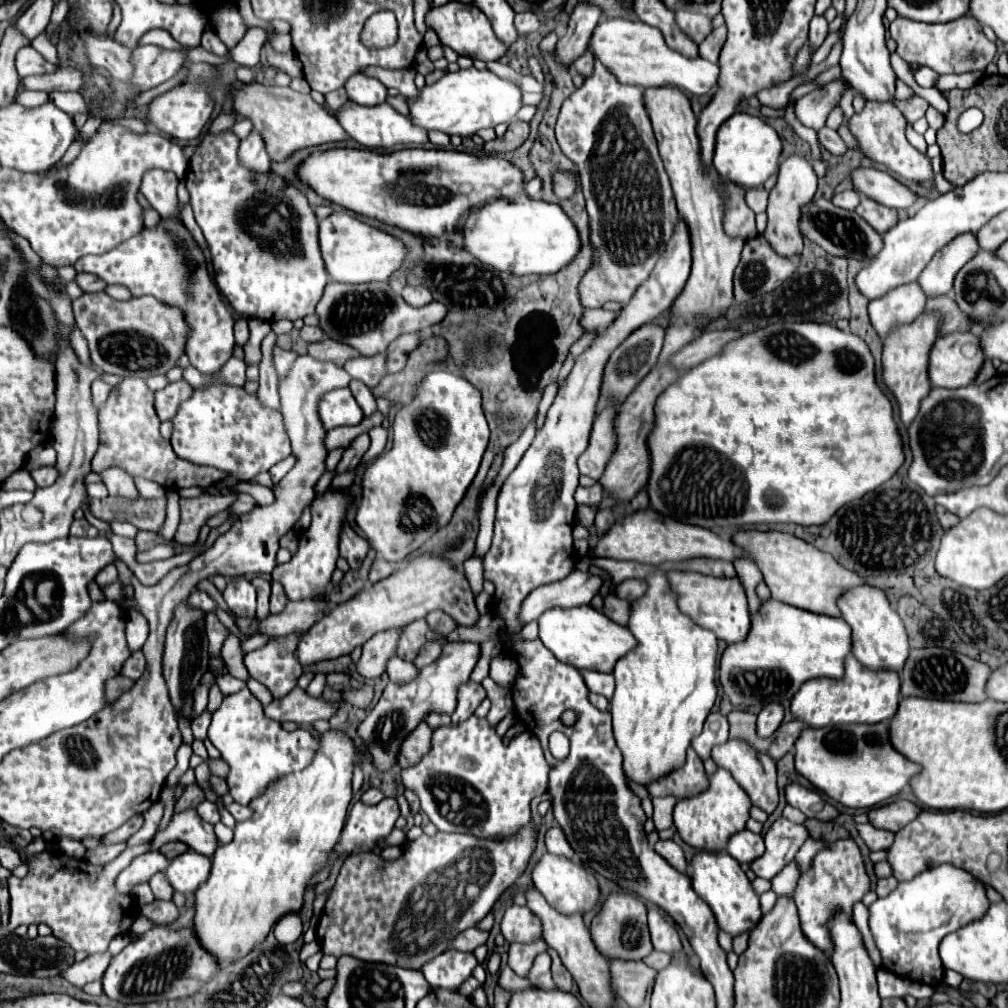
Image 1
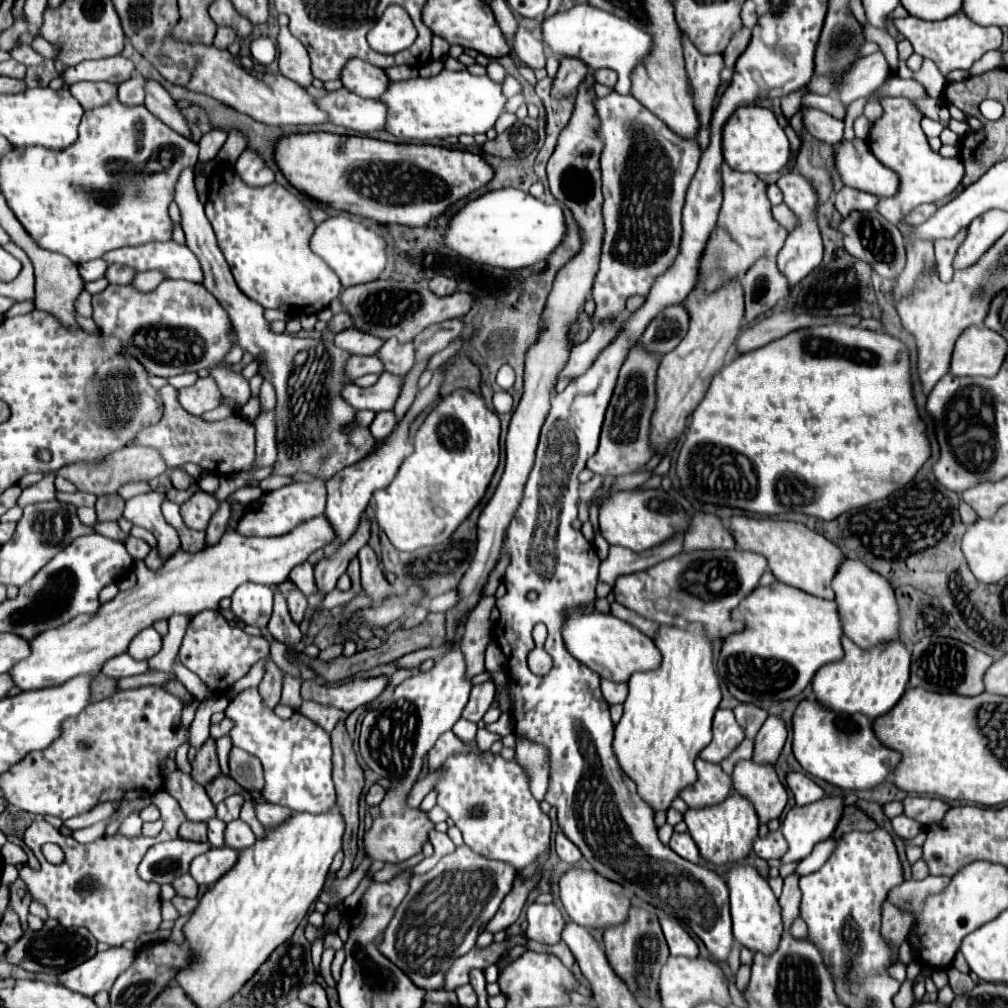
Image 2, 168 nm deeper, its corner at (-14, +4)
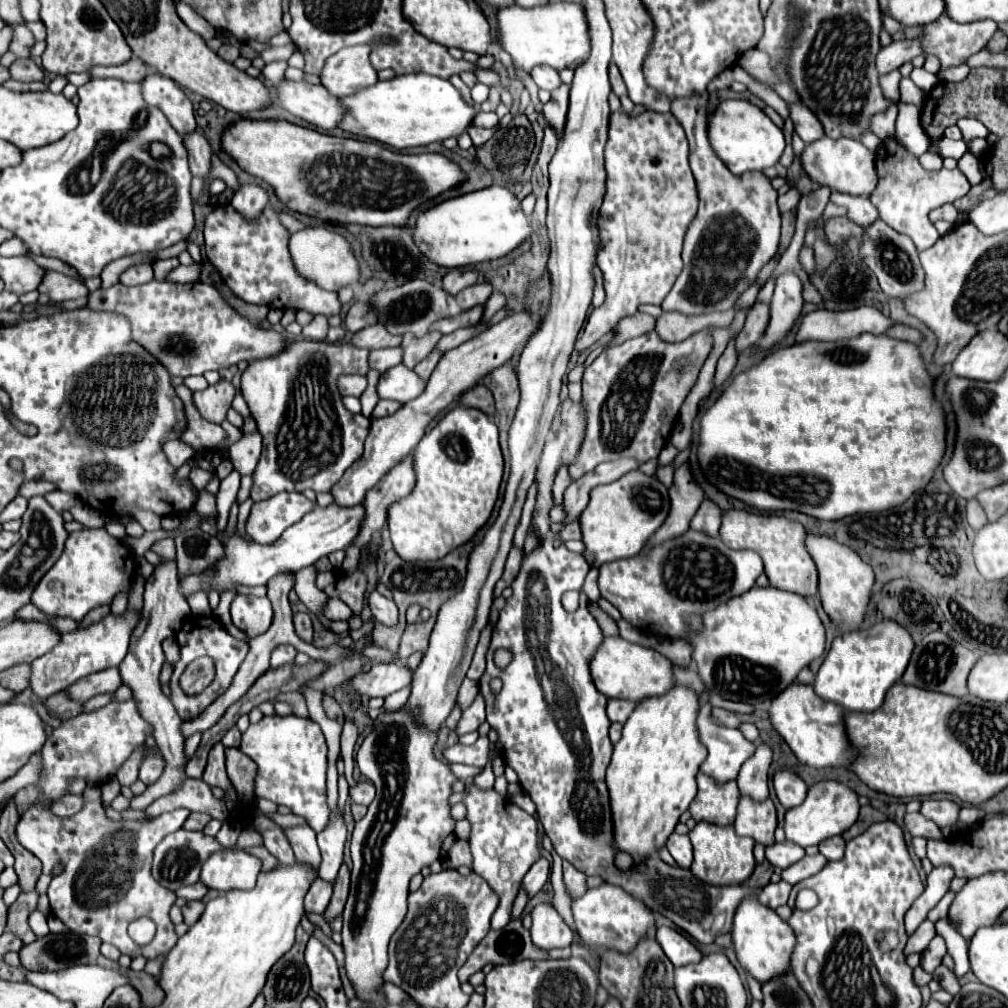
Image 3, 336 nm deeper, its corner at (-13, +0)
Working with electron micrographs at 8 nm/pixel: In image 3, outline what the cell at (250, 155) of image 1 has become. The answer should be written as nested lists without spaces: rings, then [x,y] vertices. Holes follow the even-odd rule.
[[[241,184],[235,192],[231,204],[245,216],[253,218],[257,216],[269,202],[269,194],[265,188],[259,188],[257,184]]]

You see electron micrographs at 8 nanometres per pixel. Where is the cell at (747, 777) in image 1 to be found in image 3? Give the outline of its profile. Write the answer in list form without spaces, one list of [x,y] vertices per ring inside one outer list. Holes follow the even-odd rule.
[[[749,796],[739,798],[735,830],[737,834],[751,836],[755,842],[765,846],[773,844],[773,832],[777,828],[777,812],[771,798],[765,802],[753,802]]]

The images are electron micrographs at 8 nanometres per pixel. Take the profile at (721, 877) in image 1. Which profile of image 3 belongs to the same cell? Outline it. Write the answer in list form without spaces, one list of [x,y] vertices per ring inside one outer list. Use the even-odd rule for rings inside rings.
[[[755,896],[745,898],[737,910],[735,910],[735,918],[733,918],[733,946],[737,952],[737,958],[741,962],[741,966],[753,976],[757,978],[761,984],[767,982],[769,978],[783,974],[791,968],[789,958],[795,946],[795,934],[791,930],[791,926],[781,920],[777,916],[775,910],[763,906]]]

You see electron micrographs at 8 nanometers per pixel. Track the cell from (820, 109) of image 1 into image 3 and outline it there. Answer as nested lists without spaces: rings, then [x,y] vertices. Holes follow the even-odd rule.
[[[917,38],[891,42],[887,48],[881,48],[877,54],[877,72],[879,76],[889,74],[891,70],[897,70],[901,64],[909,62],[919,54],[921,54],[921,44],[917,42]]]

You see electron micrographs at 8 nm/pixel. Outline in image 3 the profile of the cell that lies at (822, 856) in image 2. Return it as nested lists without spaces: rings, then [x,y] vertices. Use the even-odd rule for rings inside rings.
[[[833,836],[829,840],[823,840],[819,844],[819,852],[827,858],[827,860],[839,860],[845,854],[845,840],[841,836]]]

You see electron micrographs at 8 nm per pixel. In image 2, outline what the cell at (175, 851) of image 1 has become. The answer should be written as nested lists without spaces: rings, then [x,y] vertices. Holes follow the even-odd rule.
[[[186,820],[180,826],[180,836],[186,840],[194,840],[194,842],[206,842],[206,822],[190,822]]]

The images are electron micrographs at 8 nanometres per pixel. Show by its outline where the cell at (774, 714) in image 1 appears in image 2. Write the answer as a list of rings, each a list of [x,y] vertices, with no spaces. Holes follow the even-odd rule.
[[[768,716],[766,722],[762,724],[760,732],[756,734],[752,762],[774,766],[782,752],[786,736],[788,736],[786,724],[778,716]]]

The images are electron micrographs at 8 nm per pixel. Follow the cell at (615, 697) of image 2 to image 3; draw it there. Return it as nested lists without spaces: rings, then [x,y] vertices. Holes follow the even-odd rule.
[[[609,698],[607,700],[607,716],[611,722],[625,722],[627,716],[633,710],[633,702],[631,700],[621,700],[621,698]]]

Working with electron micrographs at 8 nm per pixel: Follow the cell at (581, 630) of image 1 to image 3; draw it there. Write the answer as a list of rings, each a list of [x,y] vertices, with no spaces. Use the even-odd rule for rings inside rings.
[[[605,636],[601,646],[597,646],[595,654],[591,656],[589,668],[597,690],[609,698],[627,698],[637,702],[639,698],[645,698],[645,696],[665,694],[673,686],[669,658],[665,658],[653,648],[627,642],[621,636]]]

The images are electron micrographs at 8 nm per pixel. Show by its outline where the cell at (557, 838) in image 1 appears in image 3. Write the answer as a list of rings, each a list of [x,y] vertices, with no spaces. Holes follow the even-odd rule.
[[[563,862],[563,880],[565,880],[565,886],[567,886],[567,894],[571,898],[577,898],[577,896],[585,894],[587,876],[581,870],[577,870],[571,862]]]

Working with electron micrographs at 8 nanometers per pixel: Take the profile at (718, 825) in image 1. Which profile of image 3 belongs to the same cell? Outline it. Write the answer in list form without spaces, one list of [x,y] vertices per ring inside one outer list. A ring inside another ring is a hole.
[[[697,822],[695,828],[689,832],[693,850],[695,850],[695,860],[691,866],[691,872],[703,880],[711,882],[715,886],[725,886],[725,884],[739,884],[747,880],[755,868],[755,858],[753,858],[753,846],[755,840],[747,836],[737,836],[735,826],[717,826],[711,822]]]

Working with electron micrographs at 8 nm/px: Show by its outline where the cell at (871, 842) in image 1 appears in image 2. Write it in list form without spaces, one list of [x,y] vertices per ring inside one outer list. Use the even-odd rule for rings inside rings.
[[[904,814],[892,818],[892,826],[894,826],[894,832],[904,840],[912,840],[924,828],[920,822],[916,822],[914,818],[906,818]]]

